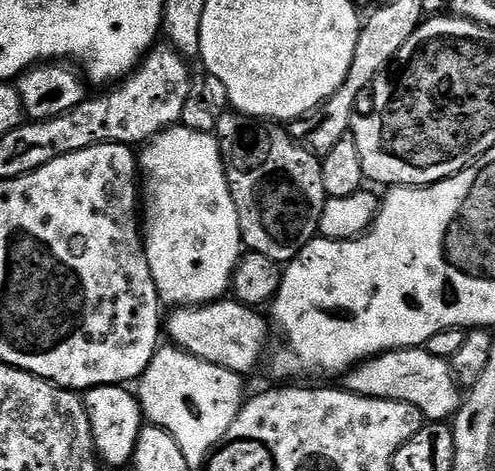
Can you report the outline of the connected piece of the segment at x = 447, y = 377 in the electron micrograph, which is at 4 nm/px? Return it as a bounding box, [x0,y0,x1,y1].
[345,347,461,423]

